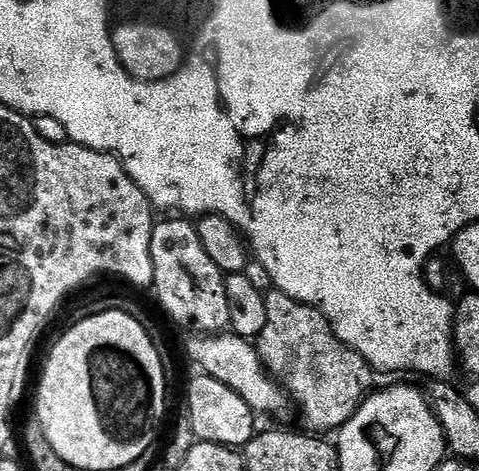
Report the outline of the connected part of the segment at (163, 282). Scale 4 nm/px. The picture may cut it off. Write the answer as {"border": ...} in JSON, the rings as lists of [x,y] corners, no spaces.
{"border":[[[160,219],[151,235],[151,257],[153,258],[153,293],[161,307],[175,324],[192,328],[195,334],[218,334],[228,331],[229,298],[225,298],[225,273],[205,254],[201,246],[199,229],[190,219]]]}

